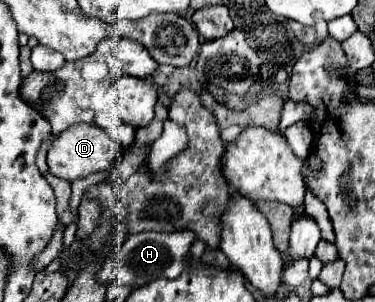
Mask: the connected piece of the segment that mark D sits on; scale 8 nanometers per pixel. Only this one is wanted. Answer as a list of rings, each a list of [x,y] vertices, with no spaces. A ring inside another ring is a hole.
[[[73,124],[65,132],[55,136],[55,140],[51,142],[51,146],[47,150],[47,164],[49,164],[49,172],[53,176],[73,182],[87,174],[93,174],[99,170],[109,170],[113,160],[117,158],[117,154],[119,154],[119,146],[99,126]]]

